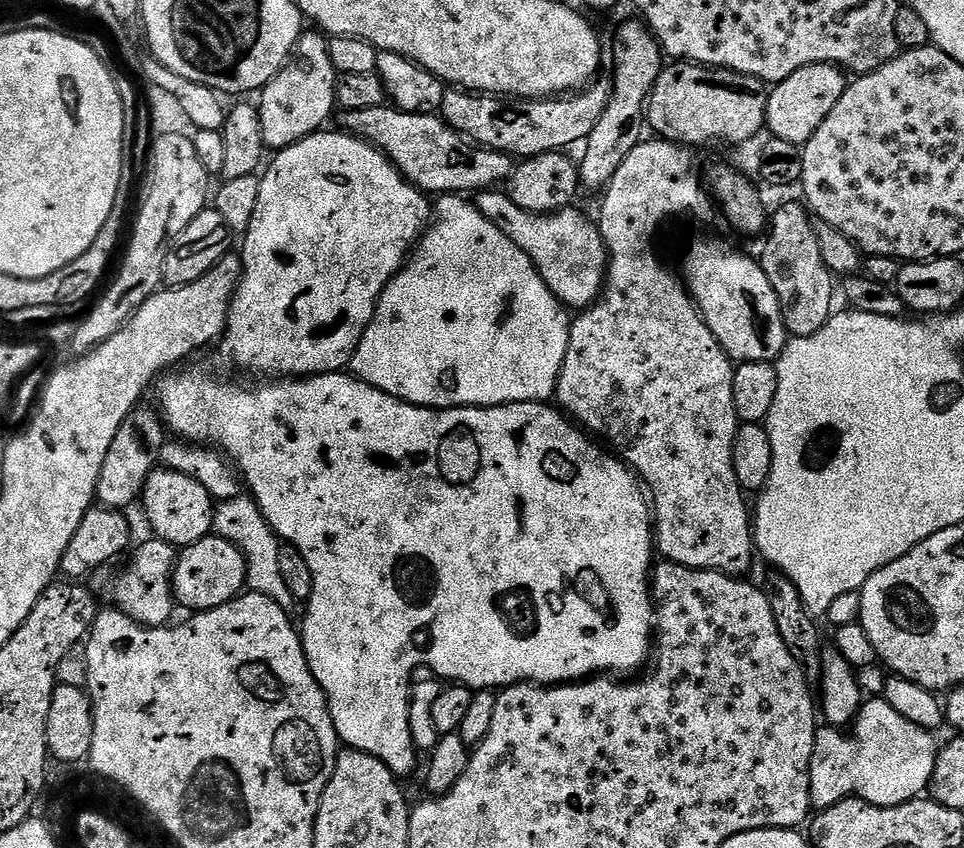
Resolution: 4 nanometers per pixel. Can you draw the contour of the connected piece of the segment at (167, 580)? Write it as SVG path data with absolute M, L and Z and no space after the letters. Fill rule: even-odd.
M148 538L148 541L131 553L132 561L125 572L116 576L112 584L111 603L125 612L131 620L144 625L145 628L163 628L175 612L178 612L176 596L172 593L172 575L176 569L178 549L165 540Z

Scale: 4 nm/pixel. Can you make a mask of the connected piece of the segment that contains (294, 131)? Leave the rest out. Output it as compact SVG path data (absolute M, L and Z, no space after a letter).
M319 30L305 31L297 42L296 48L292 51L292 57L285 62L284 69L259 93L258 107L262 118L262 136L265 149L279 150L294 146L300 140L305 140L307 136L321 131L327 125L324 123L331 118L332 111L337 111L336 82L338 73L330 56L328 42L329 37Z

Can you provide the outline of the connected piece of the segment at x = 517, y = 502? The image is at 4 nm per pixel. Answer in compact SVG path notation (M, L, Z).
M344 370L327 372L321 376L307 378L280 378L275 382L264 382L261 388L256 389L247 388L244 384L235 384L232 380L219 380L218 377L211 376L208 372L180 372L177 376L172 375L165 375L159 381L159 384L161 384L158 408L162 413L167 431L169 433L177 432L175 435L181 441L191 442L196 446L211 446L223 453L238 469L239 475L244 480L245 478L248 479L248 486L246 482L247 491L255 500L279 539L285 544L293 544L302 554L302 558L306 558L306 566L310 566L310 574L314 574L314 590L312 596L306 602L308 617L304 620L304 628L302 627L304 653L314 678L326 694L328 709L334 722L334 730L341 745L347 746L353 752L365 752L374 758L378 758L398 778L405 778L404 776L410 775L416 768L418 750L411 742L392 744L392 720L403 721L405 719L410 699L410 681L413 679L412 671L415 668L422 667L423 664L432 671L429 673L435 674L444 682L455 682L473 690L503 690L511 688L514 684L525 682L555 686L595 678L601 674L632 674L635 668L642 667L647 660L649 663L654 652L654 625L656 623L656 606L652 595L654 509L649 497L646 495L646 489L636 473L623 460L613 455L611 451L601 447L585 429L573 423L559 407L548 402L537 402L534 404L499 404L493 408L419 408L416 404L407 404L404 400L394 398L390 394L370 386L365 380L357 380L355 376Z

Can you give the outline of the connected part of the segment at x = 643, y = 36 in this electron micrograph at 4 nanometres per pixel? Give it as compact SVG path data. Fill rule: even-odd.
M639 19L636 20L626 21L617 30L616 37L612 40L612 64L616 67L616 76L611 77L612 97L602 118L598 118L598 126L594 126L594 130L588 135L587 141L583 145L584 160L579 161L580 182L585 189L597 188L600 190L607 186L614 178L614 174L618 174L618 166L622 166L622 162L626 162L626 154L630 154L630 150L634 150L634 146L641 144L646 136L648 100L656 88L661 70L666 66L666 57L659 40L653 36L651 28Z

